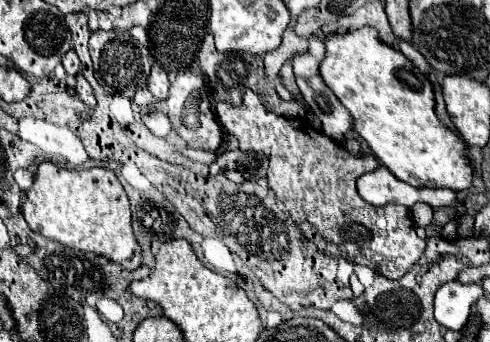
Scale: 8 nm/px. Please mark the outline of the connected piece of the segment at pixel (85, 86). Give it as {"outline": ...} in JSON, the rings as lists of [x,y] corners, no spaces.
{"outline":[[[82,73],[76,75],[76,93],[78,97],[88,105],[88,107],[94,107],[96,105],[96,97],[94,97],[94,91],[90,87],[90,83],[84,79]]]}

